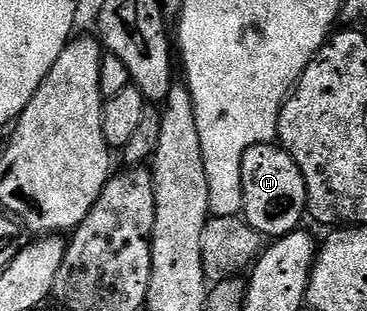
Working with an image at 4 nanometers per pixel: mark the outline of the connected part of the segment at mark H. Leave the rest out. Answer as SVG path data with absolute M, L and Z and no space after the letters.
M277 143L257 144L248 150L242 159L242 211L241 215L263 238L287 236L295 231L307 215L306 183L300 174L300 166Z

